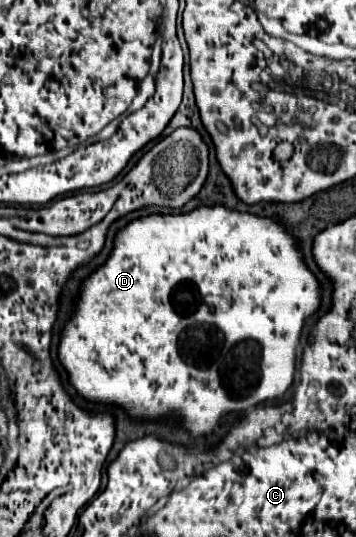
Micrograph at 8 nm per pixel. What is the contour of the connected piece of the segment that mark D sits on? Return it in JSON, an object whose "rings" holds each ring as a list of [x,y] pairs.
{"rings":[[[222,205],[200,207],[186,215],[150,215],[150,217],[136,219],[128,223],[116,235],[114,245],[116,247],[112,249],[108,261],[84,281],[80,297],[76,301],[76,311],[72,315],[72,321],[66,325],[60,339],[60,347],[58,347],[58,355],[70,375],[70,383],[76,387],[76,391],[84,399],[90,399],[96,403],[120,405],[130,415],[142,417],[142,419],[176,413],[180,415],[182,425],[192,435],[206,435],[214,427],[218,427],[222,413],[246,411],[252,405],[256,407],[268,399],[282,397],[288,391],[288,387],[294,381],[294,355],[296,355],[296,345],[302,333],[302,325],[304,325],[304,319],[318,309],[320,285],[316,277],[308,271],[308,267],[302,263],[296,241],[288,235],[286,227],[278,223],[278,219],[266,219],[266,217],[258,217],[250,213],[236,213]]]}

